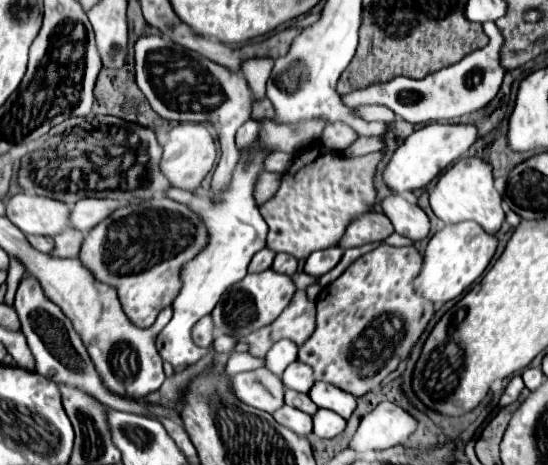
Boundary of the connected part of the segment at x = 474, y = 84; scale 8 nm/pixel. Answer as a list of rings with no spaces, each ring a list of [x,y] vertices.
[[[485,22],[483,28],[485,28],[485,34],[489,36],[489,44],[481,50],[475,50],[473,54],[467,54],[457,64],[441,68],[439,72],[433,72],[421,80],[409,80],[407,76],[397,76],[385,84],[373,84],[361,90],[353,90],[341,96],[341,102],[349,108],[355,108],[361,104],[385,104],[399,118],[411,124],[441,122],[441,120],[451,120],[451,118],[459,118],[463,114],[481,110],[497,96],[505,76],[505,68],[501,66],[501,60],[499,60],[501,46],[505,42],[503,34],[495,26],[495,22]]]

